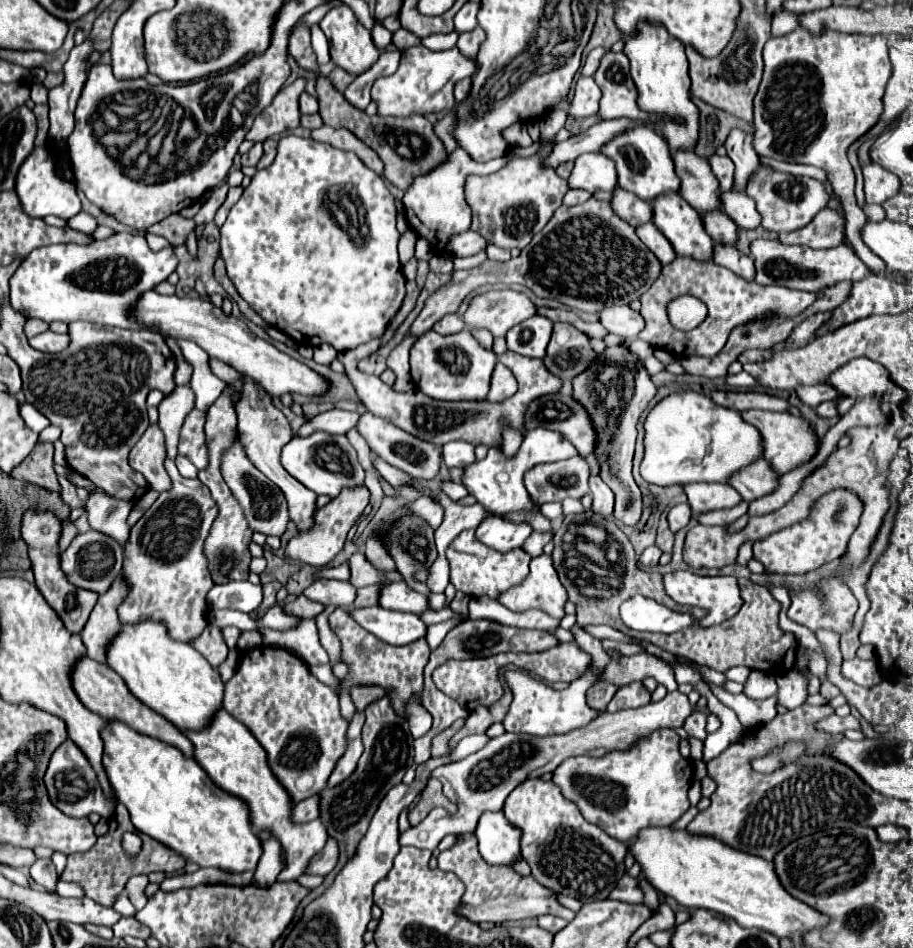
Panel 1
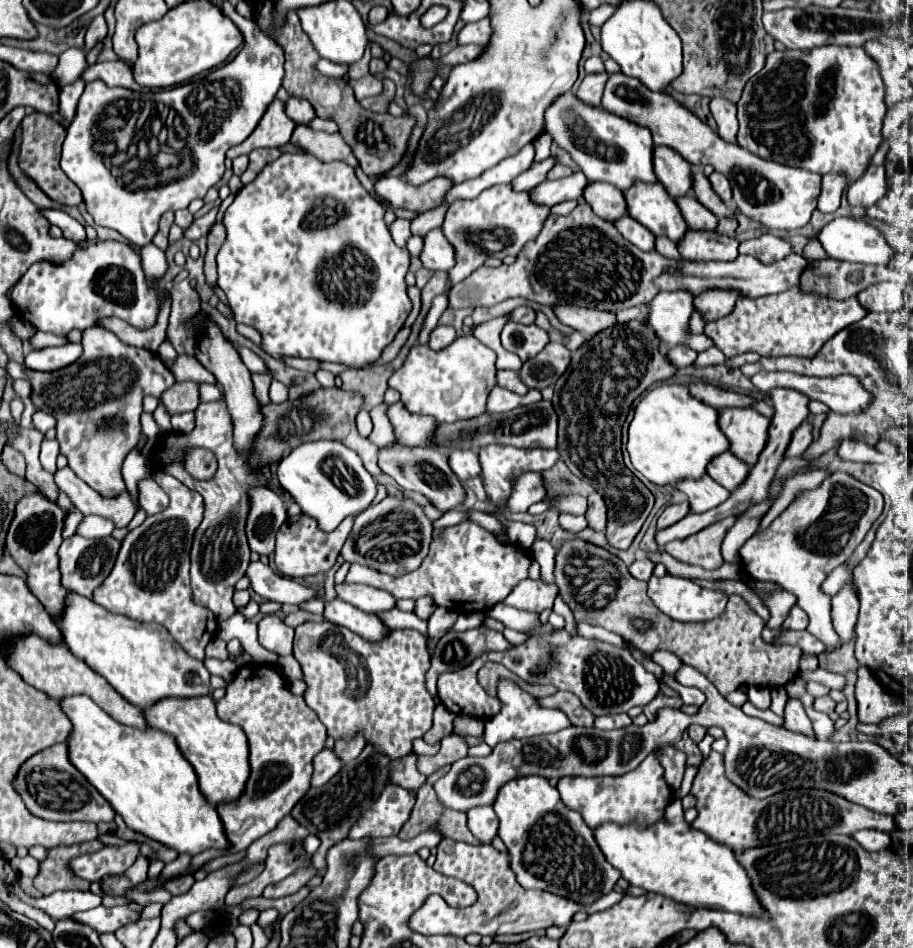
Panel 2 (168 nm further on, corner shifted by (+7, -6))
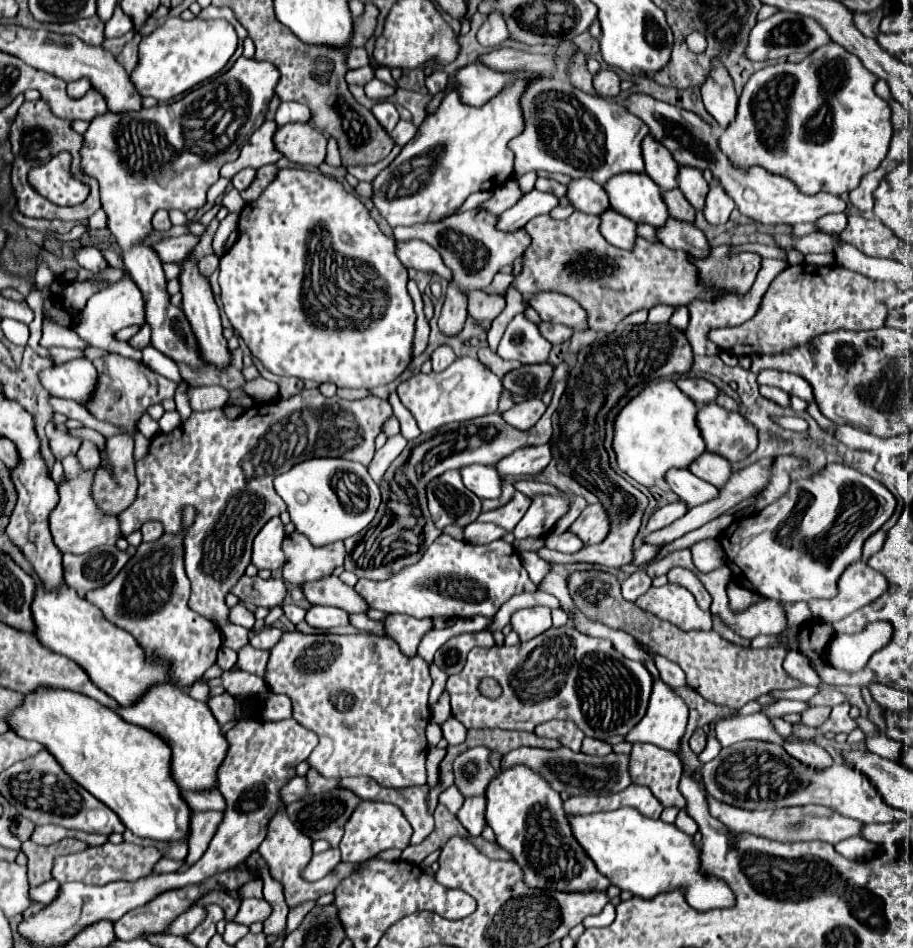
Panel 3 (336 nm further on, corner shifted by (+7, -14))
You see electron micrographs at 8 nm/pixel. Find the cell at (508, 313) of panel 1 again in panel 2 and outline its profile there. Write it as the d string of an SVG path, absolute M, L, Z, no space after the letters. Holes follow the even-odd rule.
M520 306L520 308L516 308L512 312L512 318L510 320L522 322L522 324L534 324L536 322L536 312L530 306Z

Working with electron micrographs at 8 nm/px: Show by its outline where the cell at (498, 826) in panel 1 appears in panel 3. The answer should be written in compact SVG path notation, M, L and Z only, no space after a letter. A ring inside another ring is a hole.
M482 796L466 798L464 806L456 816L470 836L480 836L482 830L486 828L486 798Z

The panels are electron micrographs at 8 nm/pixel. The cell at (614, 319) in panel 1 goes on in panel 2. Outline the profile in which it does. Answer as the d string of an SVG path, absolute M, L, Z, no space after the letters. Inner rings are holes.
M556 304L554 308L556 318L574 328L584 332L586 336L594 336L598 332L602 332L604 328L610 328L616 324L616 314L614 312L602 312L602 310L594 310L594 308L576 308L572 304Z

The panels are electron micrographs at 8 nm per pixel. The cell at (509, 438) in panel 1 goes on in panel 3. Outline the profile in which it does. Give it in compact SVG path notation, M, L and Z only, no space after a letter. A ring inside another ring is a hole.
M470 356L456 358L444 372L418 372L396 388L402 404L412 412L422 432L430 432L450 422L464 422L486 414L494 414L498 410L498 398L502 390L502 380L496 374L492 374L488 366Z

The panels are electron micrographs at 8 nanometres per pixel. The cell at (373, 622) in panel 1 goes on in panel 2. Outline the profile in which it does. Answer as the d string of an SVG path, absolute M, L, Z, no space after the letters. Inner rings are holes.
M338 598L324 604L324 618L332 624L346 626L348 630L360 634L362 638L366 638L370 642L378 642L390 632L376 614L366 614Z

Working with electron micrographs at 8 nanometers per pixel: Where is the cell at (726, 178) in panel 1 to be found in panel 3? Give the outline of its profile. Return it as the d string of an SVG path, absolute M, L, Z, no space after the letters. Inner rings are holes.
M714 184L706 198L704 216L710 224L724 224L730 218L730 212L734 210L734 200L720 188L720 184Z

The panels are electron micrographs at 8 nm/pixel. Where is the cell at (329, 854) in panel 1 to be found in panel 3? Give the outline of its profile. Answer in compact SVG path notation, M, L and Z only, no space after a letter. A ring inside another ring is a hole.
M246 898L234 918L238 924L250 926L252 922L264 922L272 914L272 904L264 898Z

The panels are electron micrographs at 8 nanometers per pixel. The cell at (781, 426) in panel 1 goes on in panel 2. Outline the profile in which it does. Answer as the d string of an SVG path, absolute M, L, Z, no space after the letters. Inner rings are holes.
M722 408L718 412L718 428L730 440L730 452L748 466L754 466L766 446L770 420L752 408Z

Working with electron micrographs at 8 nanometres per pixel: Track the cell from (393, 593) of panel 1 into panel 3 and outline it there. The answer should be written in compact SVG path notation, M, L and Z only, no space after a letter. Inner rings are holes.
M326 576L322 580L304 584L304 596L312 604L322 604L322 606L338 606L350 614L360 614L368 612L366 600L352 588L346 586L340 578L336 576Z

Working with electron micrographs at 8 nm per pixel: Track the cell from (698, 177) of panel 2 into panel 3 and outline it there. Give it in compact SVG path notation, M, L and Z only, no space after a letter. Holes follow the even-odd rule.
M680 168L680 172L678 172L678 188L682 190L682 194L686 196L686 200L696 210L704 210L708 184L702 178L702 172L698 172L694 168Z

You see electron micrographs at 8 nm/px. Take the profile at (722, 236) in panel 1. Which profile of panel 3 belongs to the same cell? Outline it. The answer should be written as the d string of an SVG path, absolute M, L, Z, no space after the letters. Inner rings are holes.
M678 188L674 190L668 190L668 192L662 192L662 198L668 206L668 212L670 216L674 216L674 220L680 220L680 222L690 222L694 224L694 218L696 218L696 212L692 208L692 204L682 196L682 192Z

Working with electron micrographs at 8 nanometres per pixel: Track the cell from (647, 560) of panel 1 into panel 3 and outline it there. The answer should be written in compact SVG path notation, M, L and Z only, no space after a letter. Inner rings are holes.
M638 570L634 574L630 574L624 582L622 582L622 596L626 600L636 600L638 596L642 596L648 588L652 586L652 578L644 572L644 570Z

